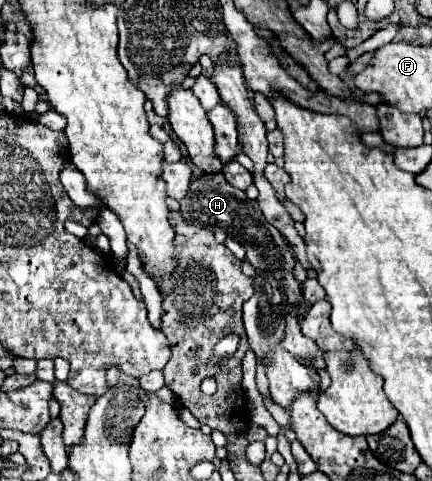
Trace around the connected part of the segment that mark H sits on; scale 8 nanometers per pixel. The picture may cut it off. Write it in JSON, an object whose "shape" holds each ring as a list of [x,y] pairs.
{"shape":[[[203,174],[201,178],[193,180],[189,194],[181,200],[181,214],[187,222],[195,226],[225,230],[229,238],[235,238],[247,250],[247,262],[255,268],[257,276],[255,294],[243,304],[245,334],[257,362],[267,366],[269,350],[273,350],[273,346],[283,338],[287,310],[293,310],[293,306],[303,298],[297,280],[293,278],[295,260],[291,256],[289,244],[277,232],[277,228],[265,220],[265,216],[257,208],[257,202],[249,200],[239,188],[229,186],[223,174]]]}

